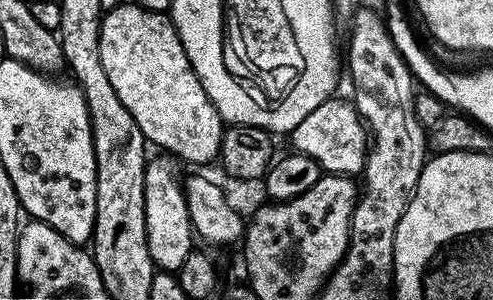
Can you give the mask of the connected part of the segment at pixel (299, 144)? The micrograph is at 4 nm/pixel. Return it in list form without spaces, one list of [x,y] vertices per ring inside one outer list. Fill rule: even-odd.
[[[331,99],[320,103],[320,107],[316,107],[316,111],[312,111],[312,115],[308,115],[297,125],[295,129],[290,130],[288,140],[291,141],[293,152],[308,155],[315,161],[322,170],[330,175],[355,175],[361,174],[366,168],[366,154],[368,152],[368,130],[362,124],[362,117],[358,114],[358,110],[354,108],[349,100],[338,101],[339,99]]]

